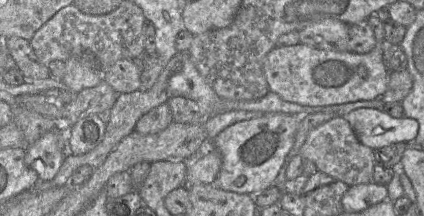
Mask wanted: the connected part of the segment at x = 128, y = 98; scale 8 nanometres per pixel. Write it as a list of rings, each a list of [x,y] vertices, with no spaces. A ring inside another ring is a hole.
[[[177,53],[174,57],[172,57],[150,90],[145,92],[138,90],[132,93],[120,94],[113,107],[108,111],[106,115],[103,115],[107,118],[108,124],[102,142],[95,149],[88,153],[81,155],[67,155],[58,173],[53,179],[48,181],[39,181],[32,189],[34,189],[34,191],[43,191],[46,189],[62,187],[69,184],[72,173],[78,167],[83,165],[90,165],[98,168],[100,165],[102,165],[108,155],[120,143],[120,141],[135,131],[137,121],[144,114],[161,104],[168,103],[170,99],[168,79],[170,76],[177,74],[181,70],[183,60],[187,55],[188,54]]]

